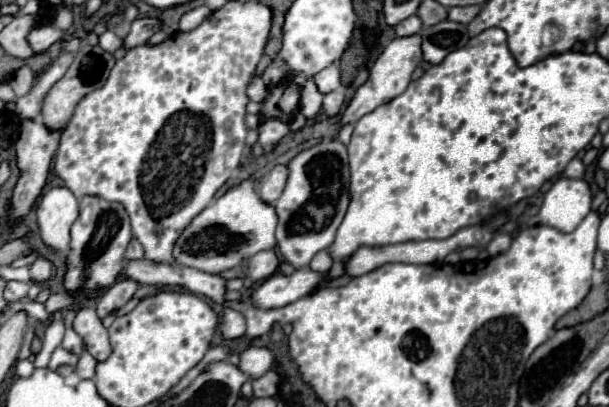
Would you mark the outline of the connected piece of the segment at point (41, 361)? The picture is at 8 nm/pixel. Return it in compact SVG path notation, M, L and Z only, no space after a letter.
M57 310L49 318L49 324L47 324L47 330L45 330L45 336L43 336L43 348L41 348L41 352L37 354L37 358L33 362L35 368L45 368L49 364L49 358L51 358L53 350L57 346L61 346L61 342L63 342L63 334L65 334L63 310Z

